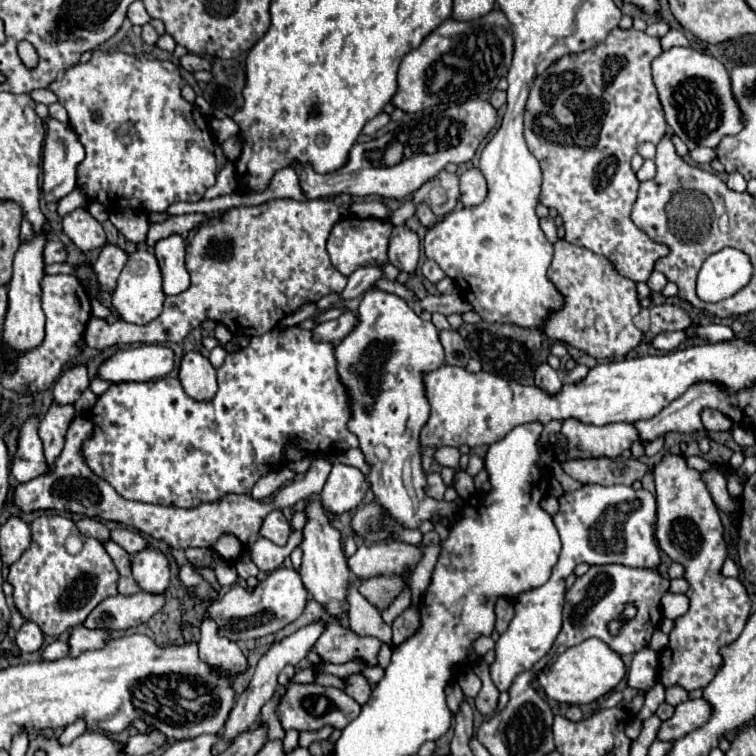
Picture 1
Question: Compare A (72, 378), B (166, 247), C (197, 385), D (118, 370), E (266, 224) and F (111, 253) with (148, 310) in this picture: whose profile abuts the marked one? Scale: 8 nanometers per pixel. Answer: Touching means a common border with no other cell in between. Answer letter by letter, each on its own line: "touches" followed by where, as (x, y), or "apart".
A: apart
B: touches (161, 271)
C: apart
D: apart
E: touches (146, 322)
F: touches (120, 272)

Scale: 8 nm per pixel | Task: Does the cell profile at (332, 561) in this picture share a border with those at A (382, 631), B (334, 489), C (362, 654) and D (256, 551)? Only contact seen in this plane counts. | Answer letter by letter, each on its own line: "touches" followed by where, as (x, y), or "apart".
A: touches (345, 599)
B: touches (325, 509)
C: touches (335, 618)
D: touches (301, 538)

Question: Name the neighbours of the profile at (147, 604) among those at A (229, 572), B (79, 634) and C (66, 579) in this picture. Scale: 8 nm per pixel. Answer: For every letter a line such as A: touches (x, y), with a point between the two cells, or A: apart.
A: apart
B: touches (96, 628)
C: touches (95, 606)

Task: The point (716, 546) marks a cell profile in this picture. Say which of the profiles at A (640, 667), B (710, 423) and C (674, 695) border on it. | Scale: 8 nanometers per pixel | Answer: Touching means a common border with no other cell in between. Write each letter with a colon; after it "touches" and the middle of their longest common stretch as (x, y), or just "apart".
A: touches (657, 668)
B: apart
C: touches (679, 686)

